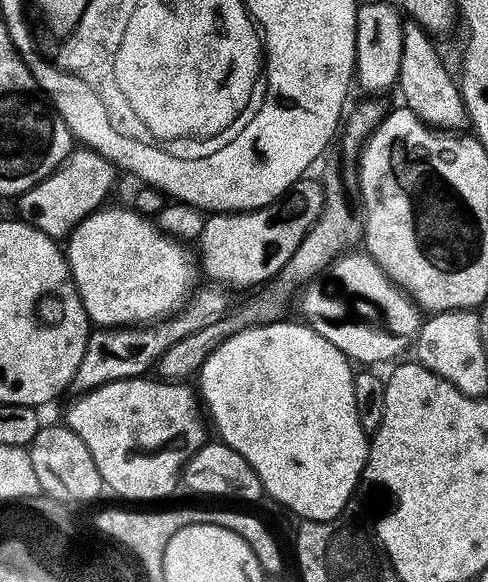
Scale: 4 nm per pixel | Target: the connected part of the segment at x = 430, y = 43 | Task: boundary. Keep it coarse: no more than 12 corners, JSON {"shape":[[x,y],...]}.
{"shape":[[405,22],[398,92],[430,127],[468,123],[437,40]]}

